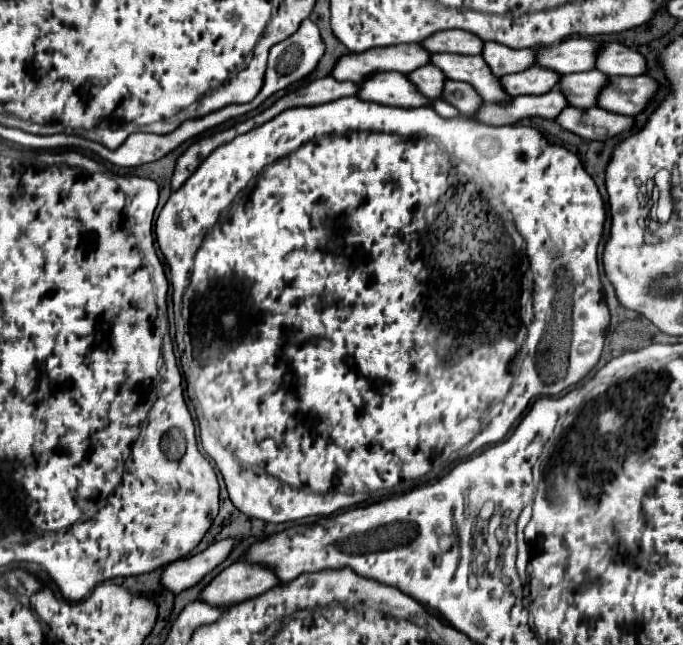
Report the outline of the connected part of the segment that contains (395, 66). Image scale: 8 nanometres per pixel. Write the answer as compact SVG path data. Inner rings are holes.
M389 45L385 49L369 49L369 53L349 53L341 57L331 75L337 81L361 83L383 71L409 75L427 63L431 63L431 53L423 45Z

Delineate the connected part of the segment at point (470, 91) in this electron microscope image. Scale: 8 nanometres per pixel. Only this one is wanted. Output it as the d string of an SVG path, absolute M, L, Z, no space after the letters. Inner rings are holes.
M451 79L445 83L443 99L451 103L461 115L467 115L467 117L475 117L483 103L481 95L475 91L473 85L463 81L451 81Z

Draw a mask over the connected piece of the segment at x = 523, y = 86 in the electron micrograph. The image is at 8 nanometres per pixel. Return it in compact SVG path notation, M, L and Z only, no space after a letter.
M533 65L525 73L505 75L505 77L501 77L501 81L503 81L507 93L511 93L513 97L543 95L543 93L549 93L561 81L561 75L557 71Z

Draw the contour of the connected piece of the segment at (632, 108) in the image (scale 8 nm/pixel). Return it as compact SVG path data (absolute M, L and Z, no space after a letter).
M611 77L611 83L599 95L599 107L621 115L639 115L655 97L659 83L649 77Z

